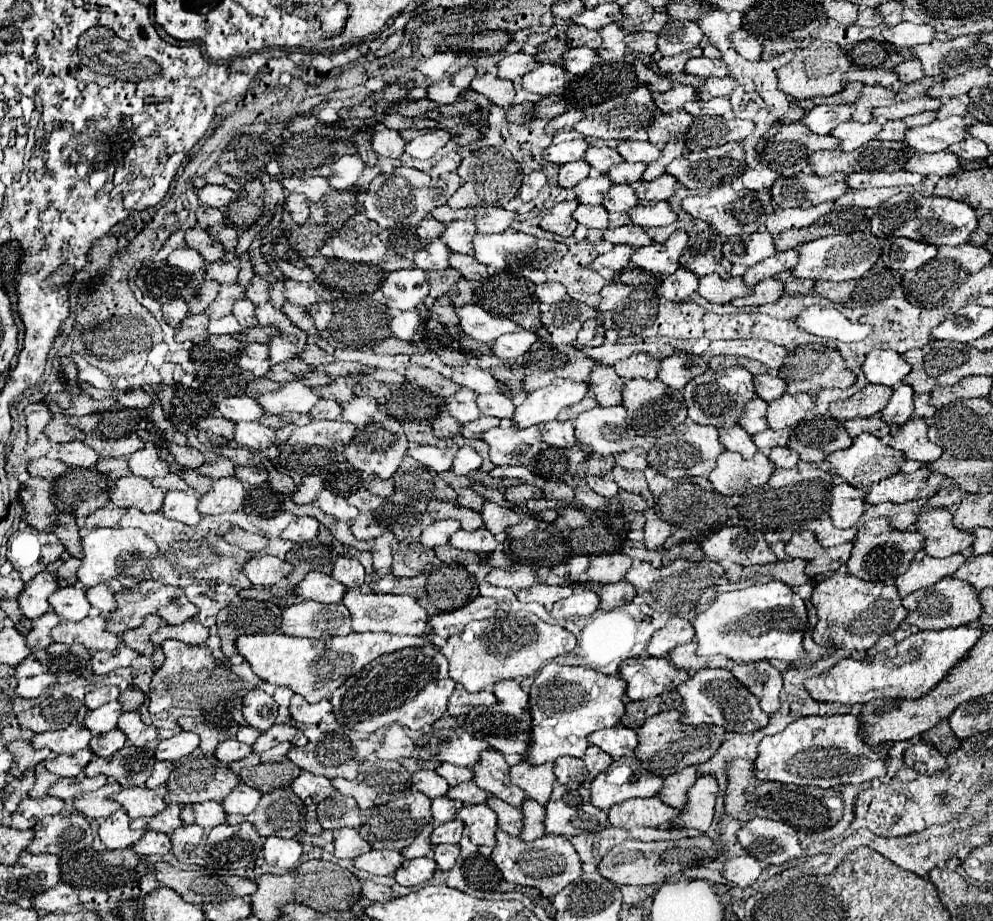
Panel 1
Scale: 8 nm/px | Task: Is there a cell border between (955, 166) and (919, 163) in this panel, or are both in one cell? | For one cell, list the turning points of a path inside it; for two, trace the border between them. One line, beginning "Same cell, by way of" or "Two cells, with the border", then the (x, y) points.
Same cell, by way of (937, 164)

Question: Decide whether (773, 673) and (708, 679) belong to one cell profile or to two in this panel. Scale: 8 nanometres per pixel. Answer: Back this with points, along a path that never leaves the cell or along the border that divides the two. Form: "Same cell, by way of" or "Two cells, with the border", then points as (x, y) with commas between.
Two cells, with the border (730, 669), (731, 674), (753, 696), (756, 696), (756, 699), (759, 699), (761, 710), (770, 715)

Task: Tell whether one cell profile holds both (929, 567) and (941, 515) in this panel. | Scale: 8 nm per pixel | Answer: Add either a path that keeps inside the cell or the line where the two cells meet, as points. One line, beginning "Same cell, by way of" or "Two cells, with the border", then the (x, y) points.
Two cells, with the border (921, 554), (940, 559), (948, 558), (949, 556), (955, 554), (967, 554)

